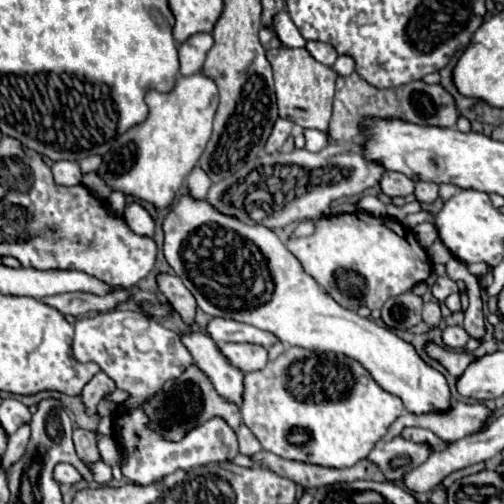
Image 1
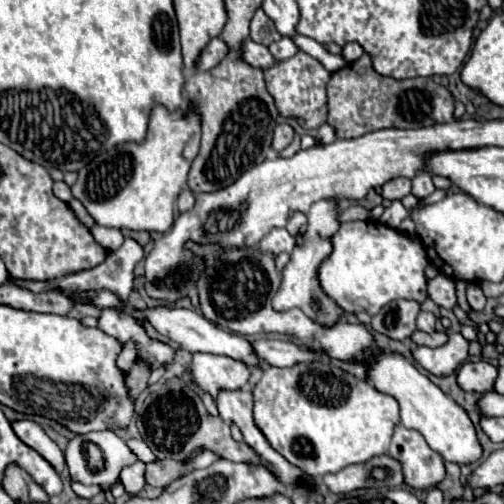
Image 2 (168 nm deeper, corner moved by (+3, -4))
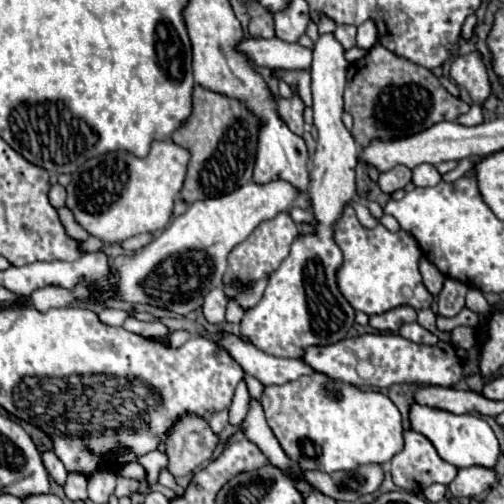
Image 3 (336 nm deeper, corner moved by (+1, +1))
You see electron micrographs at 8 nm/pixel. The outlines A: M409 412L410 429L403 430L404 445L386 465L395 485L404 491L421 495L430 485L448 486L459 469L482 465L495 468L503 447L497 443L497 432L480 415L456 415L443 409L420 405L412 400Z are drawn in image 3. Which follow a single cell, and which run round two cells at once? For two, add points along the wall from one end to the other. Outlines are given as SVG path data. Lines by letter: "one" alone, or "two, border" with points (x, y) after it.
A: two, border (410, 428), (420, 432), (431, 443), (436, 452), (444, 460), (450, 462), (457, 470)

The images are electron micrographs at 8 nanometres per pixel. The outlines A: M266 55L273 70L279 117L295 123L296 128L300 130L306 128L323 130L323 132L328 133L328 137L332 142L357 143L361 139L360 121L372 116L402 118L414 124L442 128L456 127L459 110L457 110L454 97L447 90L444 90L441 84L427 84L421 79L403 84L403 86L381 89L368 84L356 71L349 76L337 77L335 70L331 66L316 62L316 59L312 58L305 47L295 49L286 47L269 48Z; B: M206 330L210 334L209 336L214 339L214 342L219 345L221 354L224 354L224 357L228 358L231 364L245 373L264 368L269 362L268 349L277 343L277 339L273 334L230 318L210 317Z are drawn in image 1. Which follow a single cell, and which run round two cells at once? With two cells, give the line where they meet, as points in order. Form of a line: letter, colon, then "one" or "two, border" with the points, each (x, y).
A: two, border (337, 77), (334, 82), (332, 114), (328, 122), (327, 131)
B: two, border (219, 345), (224, 342), (248, 342), (263, 345), (267, 349)

